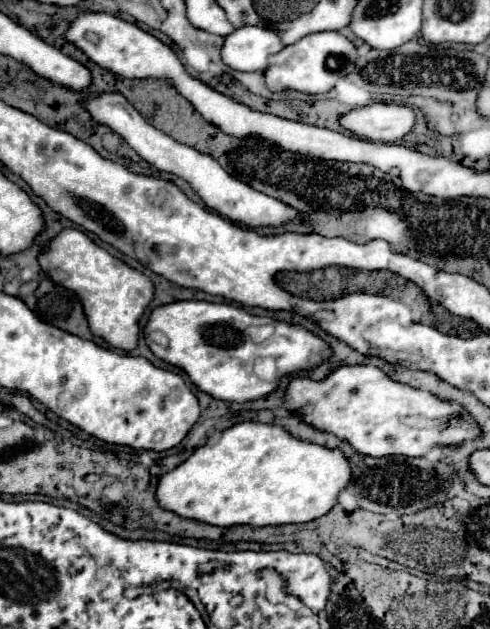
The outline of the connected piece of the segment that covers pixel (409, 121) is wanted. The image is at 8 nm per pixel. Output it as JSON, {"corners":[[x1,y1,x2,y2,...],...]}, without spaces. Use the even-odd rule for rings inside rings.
{"corners":[[372,103,340,117,342,127,368,141,402,141,416,125,416,113,408,105]]}

